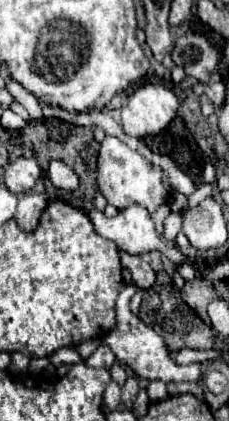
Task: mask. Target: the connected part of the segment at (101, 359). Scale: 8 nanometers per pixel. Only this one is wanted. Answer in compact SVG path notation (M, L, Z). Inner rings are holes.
M102 344L102 346L98 346L98 348L96 348L96 352L94 352L90 358L86 358L86 360L84 360L84 364L86 364L86 366L106 368L106 370L110 370L114 362L116 362L116 358L114 358L112 350L110 350L108 346L104 346L104 344Z

